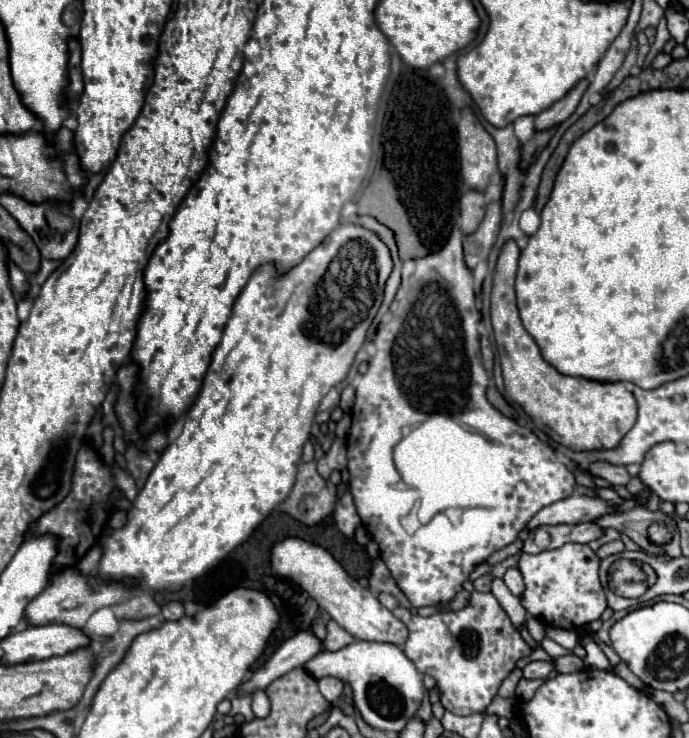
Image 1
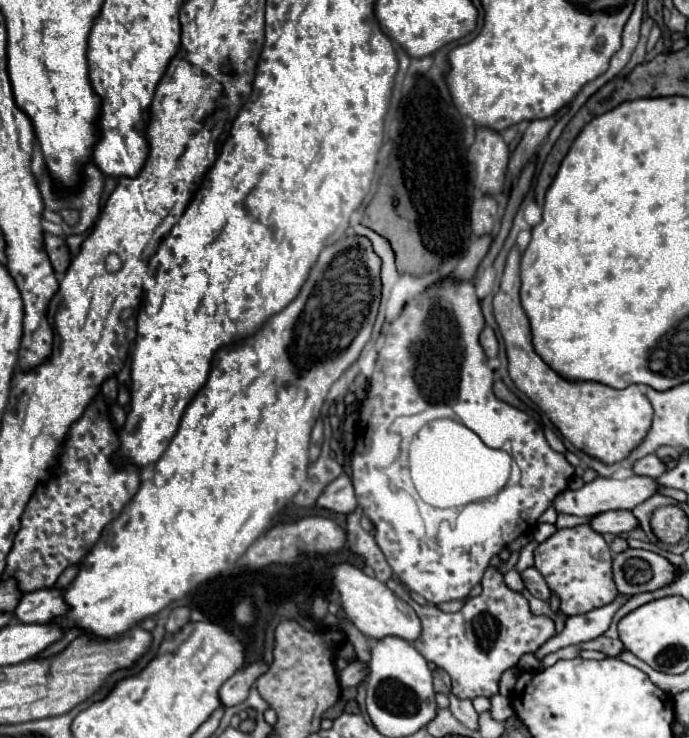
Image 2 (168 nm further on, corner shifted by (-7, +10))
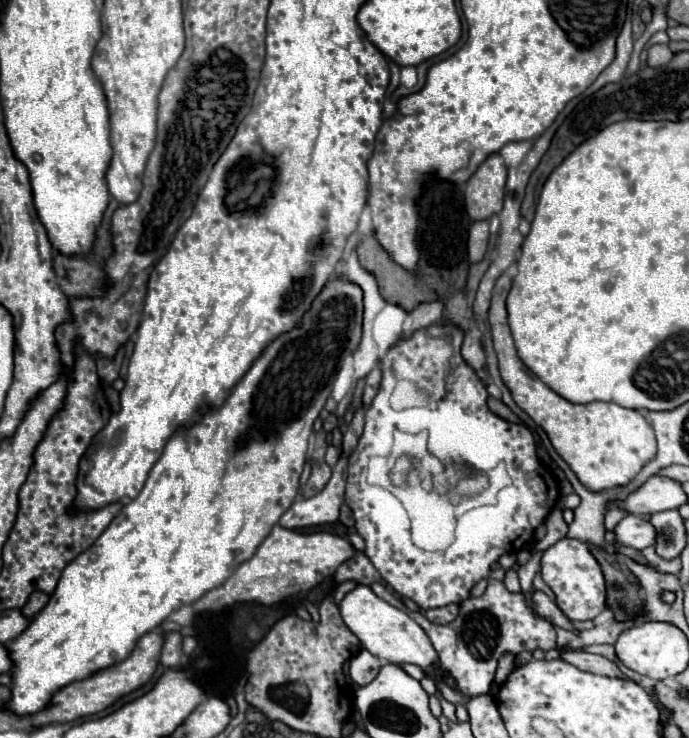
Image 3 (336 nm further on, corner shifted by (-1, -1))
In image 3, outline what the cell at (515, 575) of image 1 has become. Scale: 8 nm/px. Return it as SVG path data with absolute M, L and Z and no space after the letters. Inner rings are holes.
M540 590L532 592L532 594L530 594L530 600L532 600L534 610L536 610L542 618L546 618L548 622L552 622L554 626L572 630L572 622L566 620L566 616L562 614L562 610L560 610L560 608L558 608L558 606L556 606L544 592L540 592Z

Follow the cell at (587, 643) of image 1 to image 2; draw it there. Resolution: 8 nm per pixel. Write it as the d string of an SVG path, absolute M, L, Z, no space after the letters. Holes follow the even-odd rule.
M618 595L616 601L612 601L612 603L604 605L604 607L592 609L592 611L588 611L588 613L584 613L584 615L568 617L564 631L562 631L560 635L554 635L548 643L544 643L544 645L536 651L536 657L542 659L544 655L554 653L554 651L558 651L558 649L562 649L562 647L566 647L566 645L578 645L578 643L584 643L584 641L590 641L590 639L600 637L600 635L608 629L608 625L610 625L610 621L612 621L614 613L616 613L628 599L630 599L630 595Z

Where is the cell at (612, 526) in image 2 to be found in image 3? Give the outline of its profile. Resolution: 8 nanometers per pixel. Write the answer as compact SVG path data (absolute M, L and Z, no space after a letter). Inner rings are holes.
M624 516L616 528L612 530L614 540L618 546L630 546L636 550L642 550L646 546L654 546L656 540L656 530L640 516Z

